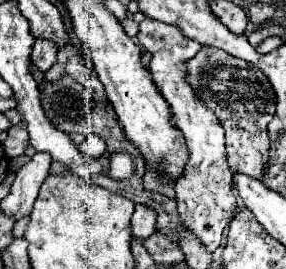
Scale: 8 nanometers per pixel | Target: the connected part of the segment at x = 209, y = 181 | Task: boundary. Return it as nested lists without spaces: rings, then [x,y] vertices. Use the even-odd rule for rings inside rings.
[[[146,18],[139,24],[137,40],[153,56],[149,64],[153,82],[169,102],[173,110],[173,124],[183,132],[187,148],[191,152],[185,166],[185,176],[179,178],[175,184],[179,220],[185,230],[195,234],[195,238],[205,246],[207,252],[215,252],[221,244],[223,230],[237,208],[237,196],[231,184],[231,170],[227,166],[223,128],[215,112],[209,112],[209,108],[205,108],[205,104],[197,100],[191,84],[187,82],[185,64],[201,50],[201,44],[185,38],[177,28],[151,18]]]

